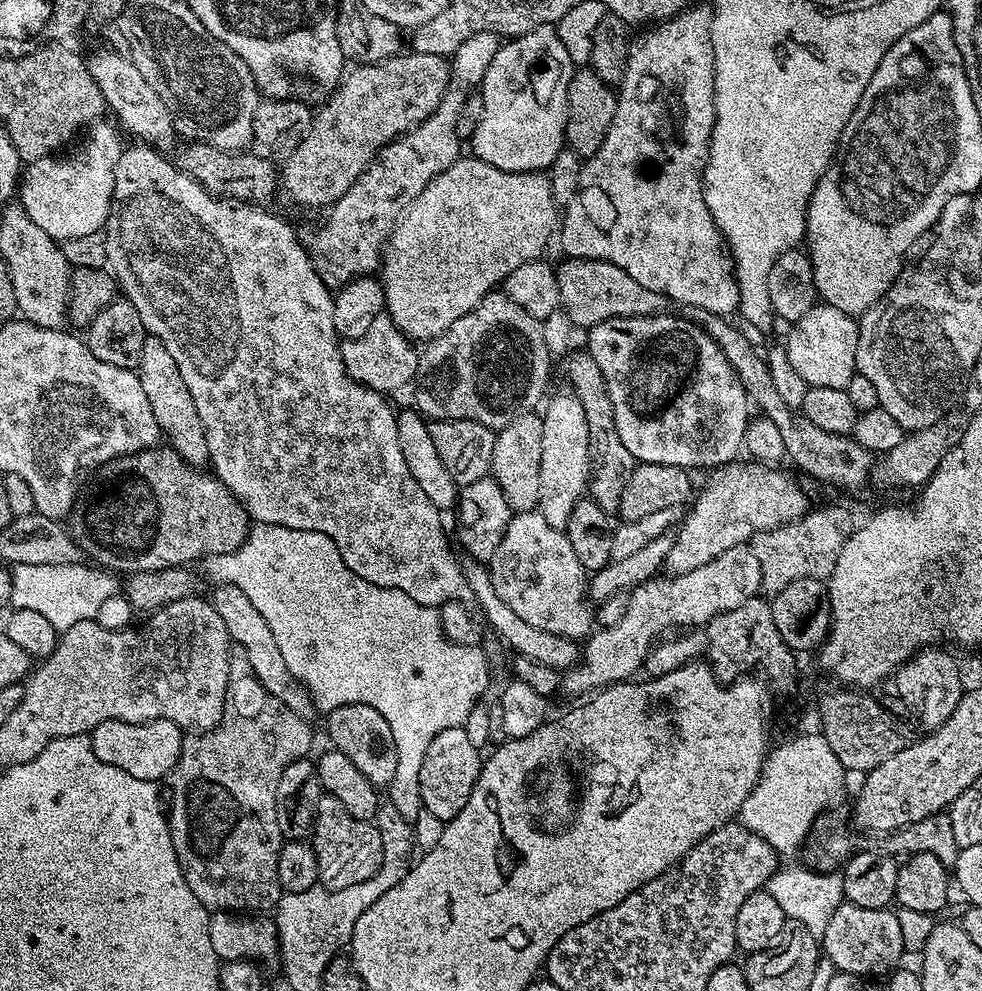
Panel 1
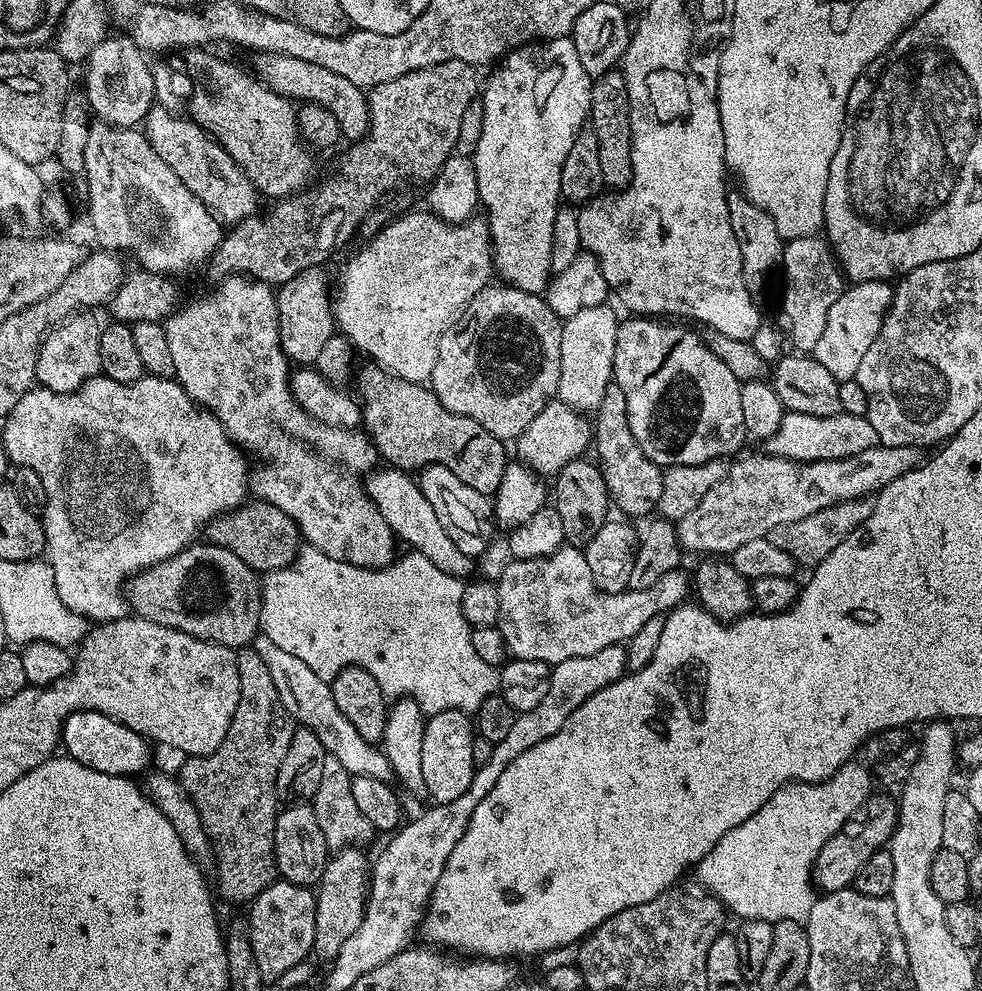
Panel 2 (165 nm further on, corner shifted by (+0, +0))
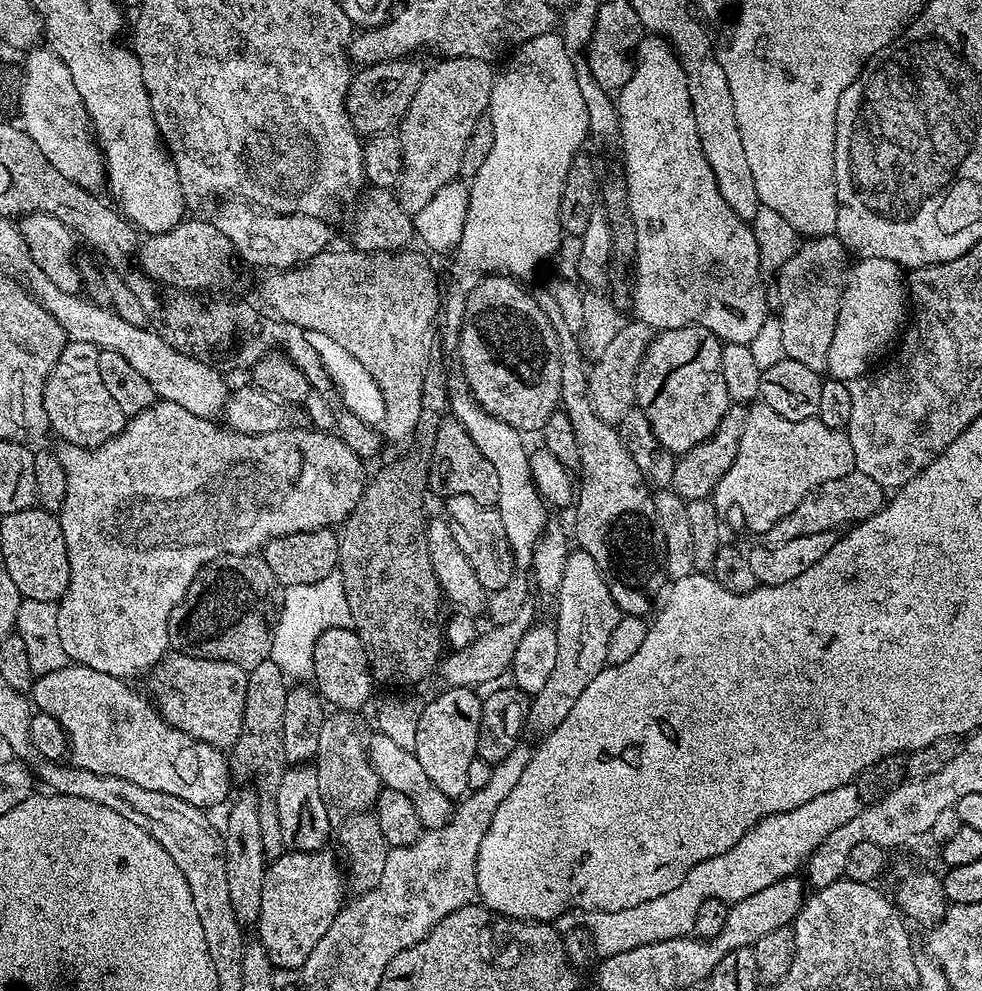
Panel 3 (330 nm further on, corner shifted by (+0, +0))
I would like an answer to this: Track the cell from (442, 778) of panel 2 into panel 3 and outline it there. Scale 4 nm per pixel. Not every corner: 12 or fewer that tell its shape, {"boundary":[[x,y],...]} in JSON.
{"boundary":[[448,686],[421,707],[414,751],[442,794],[469,791],[481,697]]}

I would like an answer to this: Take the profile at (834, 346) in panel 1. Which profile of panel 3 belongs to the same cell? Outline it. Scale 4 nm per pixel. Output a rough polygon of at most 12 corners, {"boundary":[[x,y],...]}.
{"boundary":[[857,259],[840,299],[827,375],[865,375],[901,335],[906,272]]}

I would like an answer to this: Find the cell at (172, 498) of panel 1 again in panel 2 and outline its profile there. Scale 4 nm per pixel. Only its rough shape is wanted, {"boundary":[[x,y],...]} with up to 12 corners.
{"boundary":[[253,499],[206,525],[207,539],[257,574],[285,568],[299,526]]}

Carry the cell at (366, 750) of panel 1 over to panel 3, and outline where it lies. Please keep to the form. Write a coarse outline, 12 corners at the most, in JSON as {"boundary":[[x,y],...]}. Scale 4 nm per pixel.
{"boundary":[[331,628],[311,679],[333,709],[359,713],[374,679],[358,633]]}

